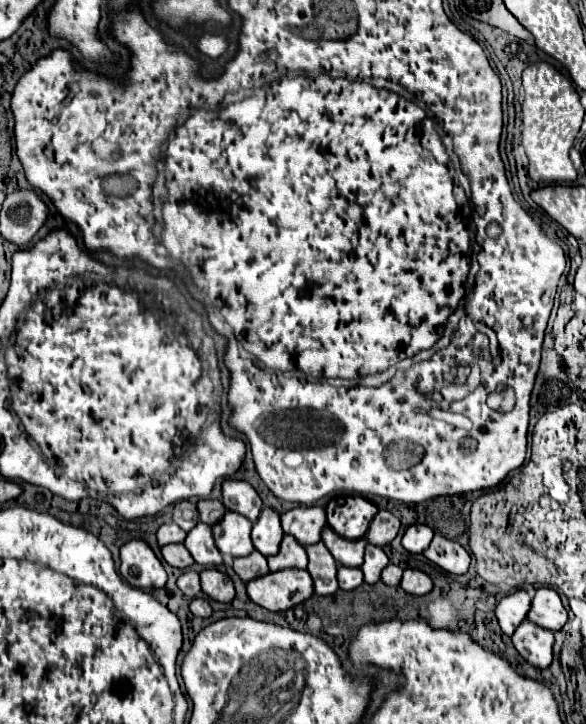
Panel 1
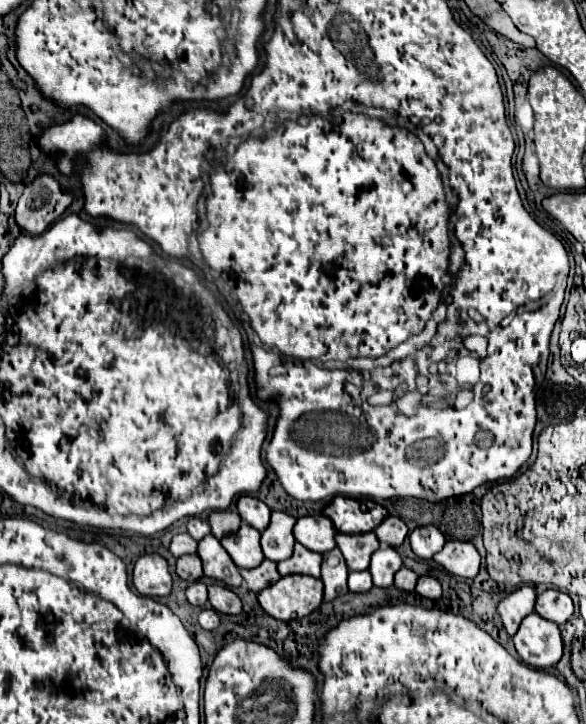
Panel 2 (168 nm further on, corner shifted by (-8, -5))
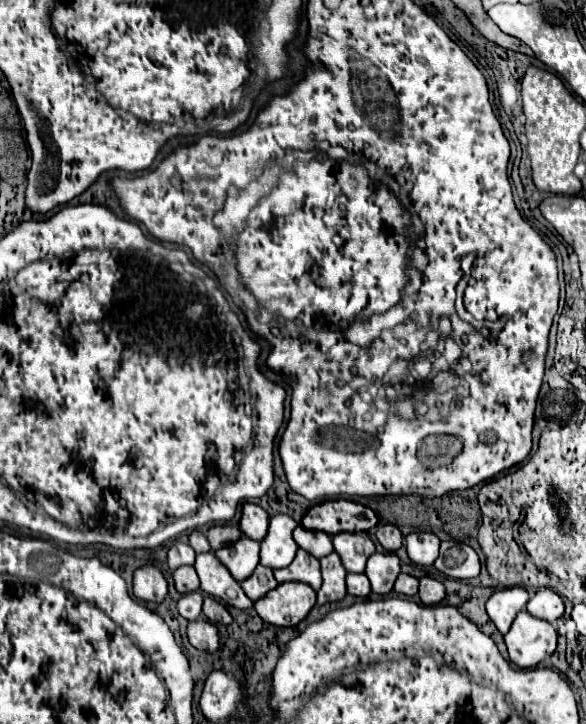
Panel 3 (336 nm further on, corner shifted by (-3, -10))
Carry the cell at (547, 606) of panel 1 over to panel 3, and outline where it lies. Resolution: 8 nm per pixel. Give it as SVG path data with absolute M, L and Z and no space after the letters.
M541 588L527 602L527 612L535 618L541 618L545 622L555 624L563 616L565 606L563 606L563 600L559 594L555 594L549 588Z

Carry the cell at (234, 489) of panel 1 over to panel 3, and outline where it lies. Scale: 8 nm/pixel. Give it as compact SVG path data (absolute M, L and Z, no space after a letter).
M243 504L241 508L241 522L239 528L245 536L261 542L267 534L267 526L269 526L269 514L257 506L257 504Z

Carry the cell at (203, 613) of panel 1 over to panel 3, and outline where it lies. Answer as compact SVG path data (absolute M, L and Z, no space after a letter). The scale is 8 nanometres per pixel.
M199 618L195 622L189 622L187 626L187 634L189 634L189 642L199 648L199 650L207 650L207 652L215 652L219 648L219 634L215 624L211 624L207 618Z

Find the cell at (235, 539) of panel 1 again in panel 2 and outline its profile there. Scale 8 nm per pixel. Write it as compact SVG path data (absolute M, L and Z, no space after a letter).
M242 523L236 535L224 537L222 547L228 551L238 569L254 569L264 561L264 553L260 549L260 531L248 523Z

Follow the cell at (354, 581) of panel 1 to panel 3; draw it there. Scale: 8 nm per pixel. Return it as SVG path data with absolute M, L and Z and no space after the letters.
M347 574L347 592L353 596L367 596L371 592L367 576L361 574Z

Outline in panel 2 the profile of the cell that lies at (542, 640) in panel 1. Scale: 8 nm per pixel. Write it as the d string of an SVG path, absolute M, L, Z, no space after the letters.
M530 613L522 619L518 633L512 637L520 659L526 665L548 669L562 657L562 637L556 623Z

